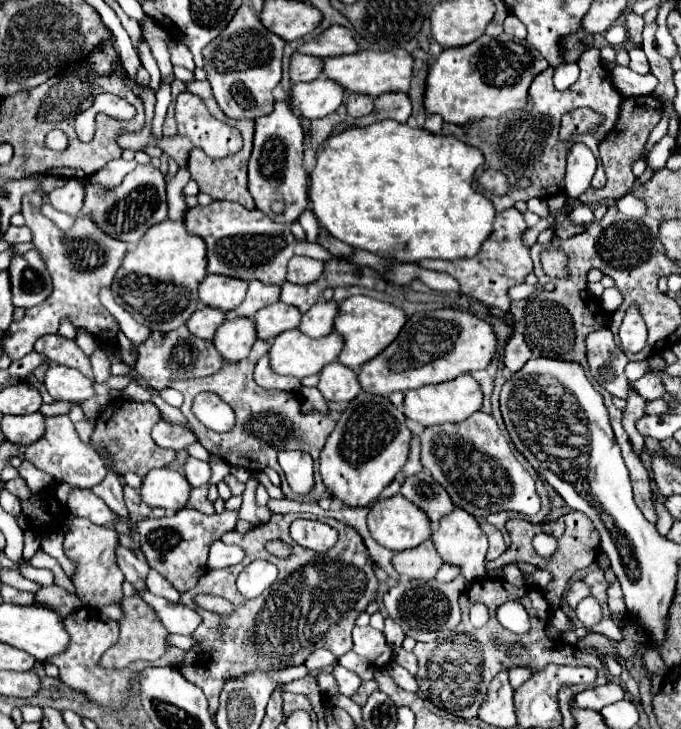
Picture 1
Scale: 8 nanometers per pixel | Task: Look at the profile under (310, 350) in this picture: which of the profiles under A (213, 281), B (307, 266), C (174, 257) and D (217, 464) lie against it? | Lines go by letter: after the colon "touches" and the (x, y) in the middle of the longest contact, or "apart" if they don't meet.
A: apart
B: apart
C: apart
D: apart

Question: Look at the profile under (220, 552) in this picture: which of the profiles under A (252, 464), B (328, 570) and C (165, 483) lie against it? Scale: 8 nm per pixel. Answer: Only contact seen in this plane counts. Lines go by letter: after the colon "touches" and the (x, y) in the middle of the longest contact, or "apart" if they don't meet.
A: apart
B: touches (231, 565)
C: apart

